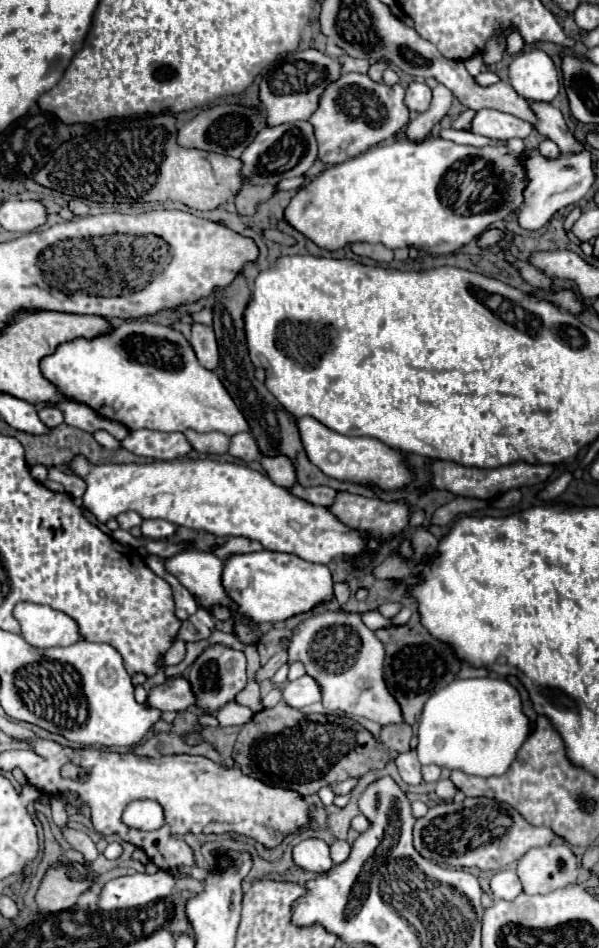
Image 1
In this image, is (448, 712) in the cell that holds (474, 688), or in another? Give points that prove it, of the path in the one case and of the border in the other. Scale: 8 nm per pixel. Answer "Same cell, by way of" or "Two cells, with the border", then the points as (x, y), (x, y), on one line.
Same cell, by way of (460, 698)

